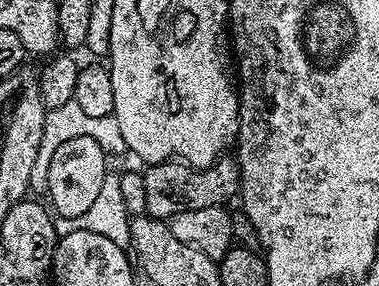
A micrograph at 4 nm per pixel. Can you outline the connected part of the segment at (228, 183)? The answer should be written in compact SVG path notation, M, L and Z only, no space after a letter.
M221 157L210 167L192 167L183 161L151 163L143 174L146 214L154 219L169 221L181 211L220 207L229 204L229 199L239 194L238 165L233 158Z

